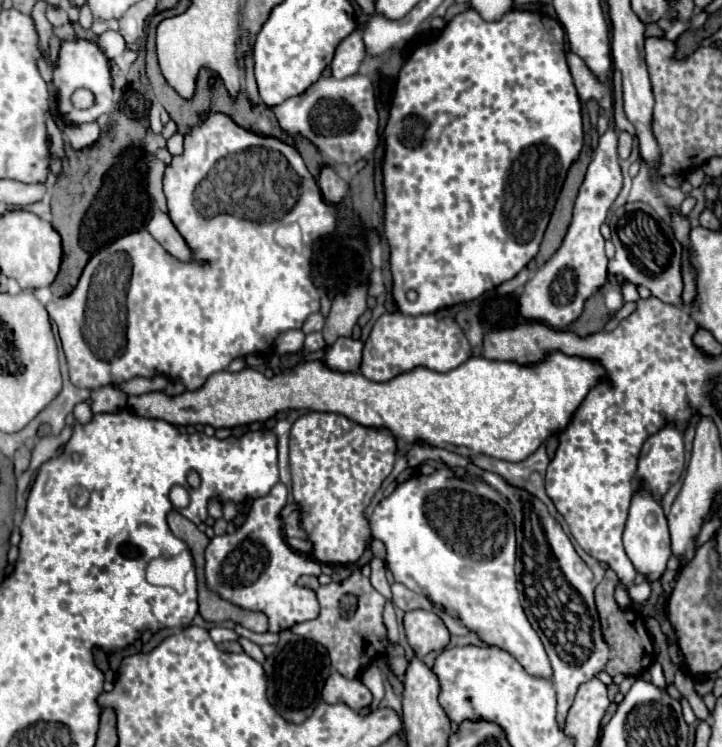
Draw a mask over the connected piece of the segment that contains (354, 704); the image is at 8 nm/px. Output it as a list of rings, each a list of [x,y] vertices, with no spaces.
[[[338,671],[330,673],[324,683],[322,699],[326,703],[346,703],[354,711],[360,711],[372,703],[372,693],[358,679],[346,679]]]

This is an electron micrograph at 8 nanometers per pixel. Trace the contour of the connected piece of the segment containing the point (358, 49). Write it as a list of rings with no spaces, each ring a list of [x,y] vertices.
[[[354,31],[338,45],[336,55],[330,63],[332,75],[336,79],[356,75],[364,59],[366,59],[366,45],[362,41],[362,31]]]

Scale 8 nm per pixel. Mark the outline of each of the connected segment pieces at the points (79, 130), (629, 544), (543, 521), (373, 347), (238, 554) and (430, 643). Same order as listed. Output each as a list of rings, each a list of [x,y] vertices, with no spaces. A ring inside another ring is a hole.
[[[94,121],[94,123],[82,123],[80,127],[72,127],[72,125],[66,125],[64,127],[64,139],[68,143],[72,143],[74,149],[84,149],[88,145],[92,145],[100,135],[100,125]]]
[[[642,483],[638,485],[638,489],[632,495],[626,529],[624,529],[624,547],[626,547],[626,555],[634,563],[636,571],[642,573],[646,577],[646,581],[652,583],[652,581],[662,577],[662,573],[666,569],[666,561],[672,555],[668,523],[666,523],[666,515],[662,511],[660,503],[656,501],[656,497]]]
[[[414,443],[408,451],[410,467],[418,467],[424,459],[432,459],[436,463],[444,463],[452,469],[462,469],[472,477],[482,479],[492,485],[502,497],[508,499],[514,513],[516,527],[516,543],[518,543],[518,561],[516,561],[516,577],[520,601],[526,611],[526,617],[534,631],[540,635],[548,659],[552,663],[552,681],[558,695],[558,721],[564,725],[568,707],[576,695],[580,683],[598,675],[610,659],[610,647],[602,639],[600,619],[594,605],[594,579],[590,567],[580,559],[572,541],[564,533],[562,525],[548,513],[548,507],[526,489],[514,487],[506,483],[498,473],[480,469],[470,459],[456,455],[446,449],[436,449],[424,443]],[[556,563],[556,567],[550,567]]]
[[[384,313],[374,323],[370,337],[364,343],[360,373],[370,381],[388,381],[394,375],[410,371],[418,365],[446,373],[462,365],[468,357],[472,357],[472,347],[456,319],[452,317],[440,319],[436,315],[408,317],[402,313]]]
[[[278,483],[266,497],[260,497],[252,503],[244,525],[236,533],[214,537],[206,547],[208,589],[236,607],[264,613],[272,633],[286,631],[300,621],[316,619],[320,609],[316,593],[296,585],[302,575],[318,577],[322,571],[312,557],[290,549],[282,535],[284,521],[278,517],[278,513],[286,505],[286,495],[288,489],[284,483]]]
[[[408,611],[404,615],[404,631],[418,657],[428,655],[430,651],[442,651],[450,641],[446,625],[432,611]]]

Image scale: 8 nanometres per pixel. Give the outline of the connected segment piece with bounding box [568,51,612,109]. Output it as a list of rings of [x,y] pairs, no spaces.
[[[568,51],[568,67],[570,67],[572,79],[574,79],[578,97],[582,101],[596,99],[600,103],[600,107],[604,107],[604,109],[612,107],[612,95],[610,95],[608,87],[602,83],[596,83],[596,77],[592,75],[592,71],[588,71],[588,67],[584,67],[584,61],[578,55],[574,55],[572,51]]]

